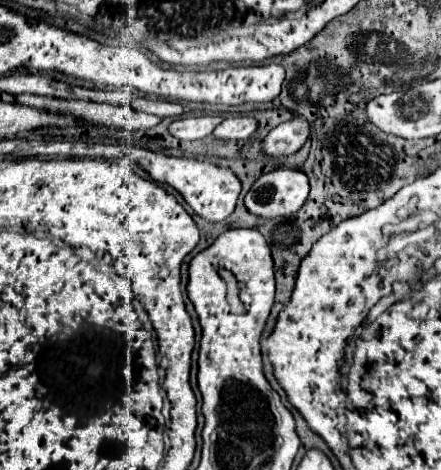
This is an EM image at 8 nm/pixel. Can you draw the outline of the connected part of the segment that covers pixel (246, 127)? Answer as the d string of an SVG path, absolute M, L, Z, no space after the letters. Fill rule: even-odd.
M227 117L223 123L217 125L217 129L213 129L213 137L215 139L249 139L257 129L257 121L249 119L249 117Z

